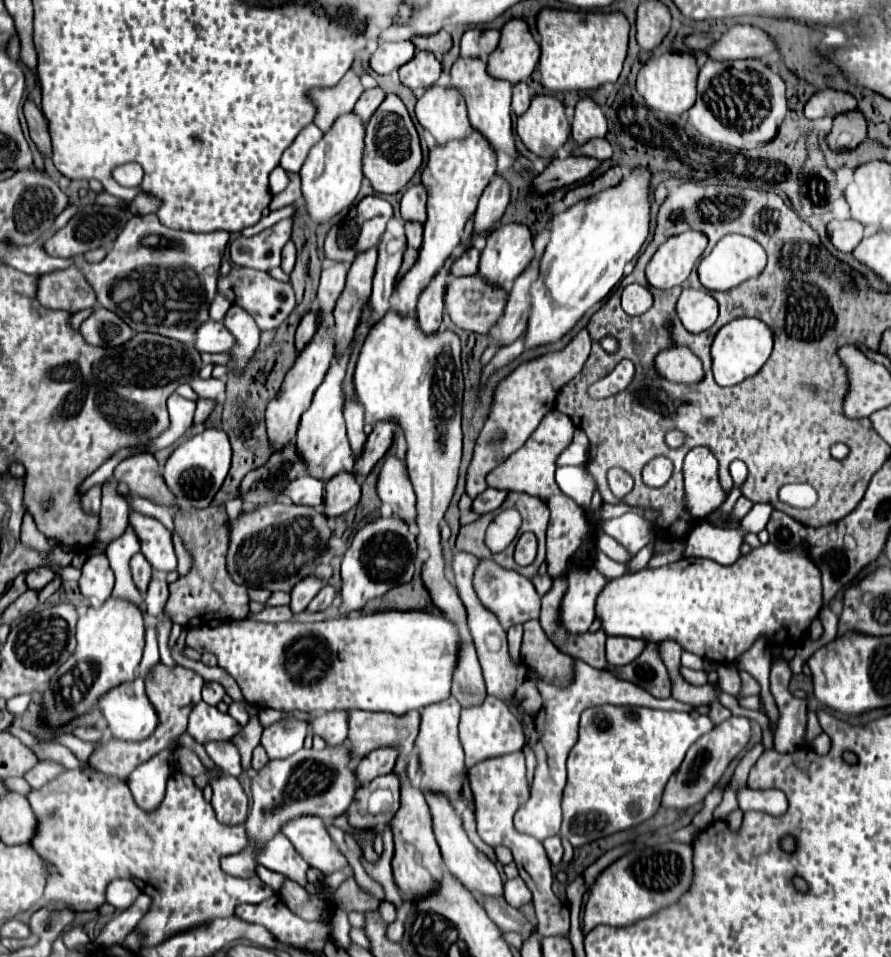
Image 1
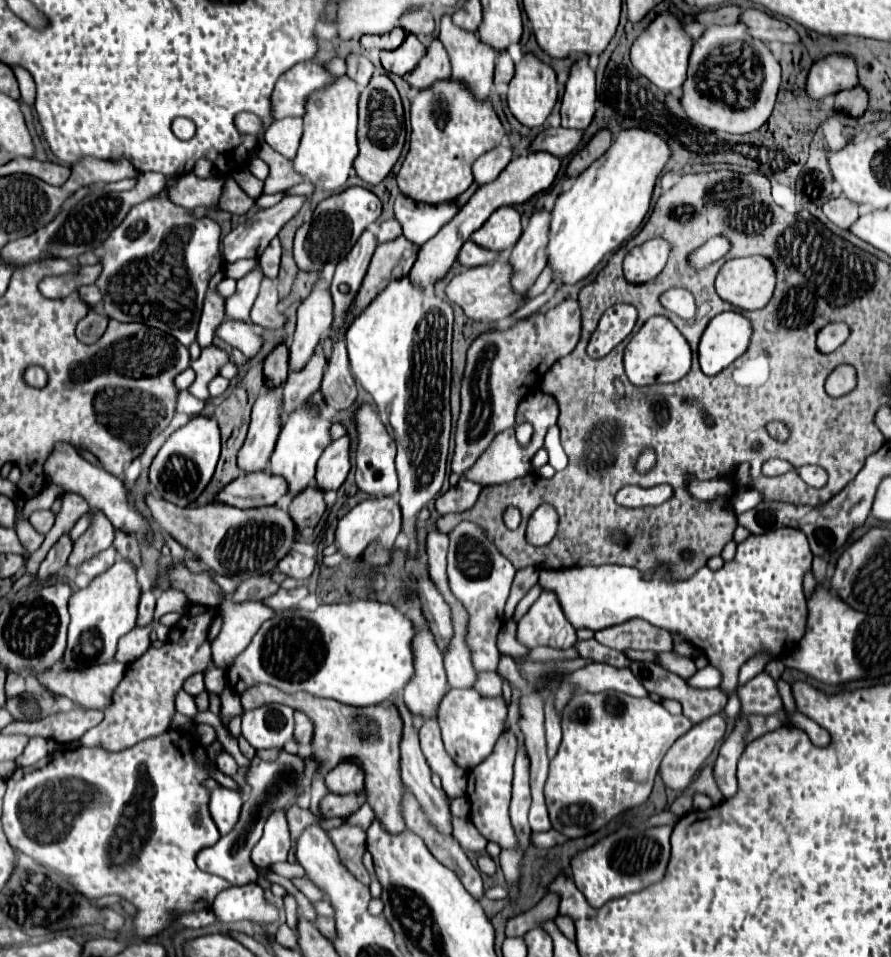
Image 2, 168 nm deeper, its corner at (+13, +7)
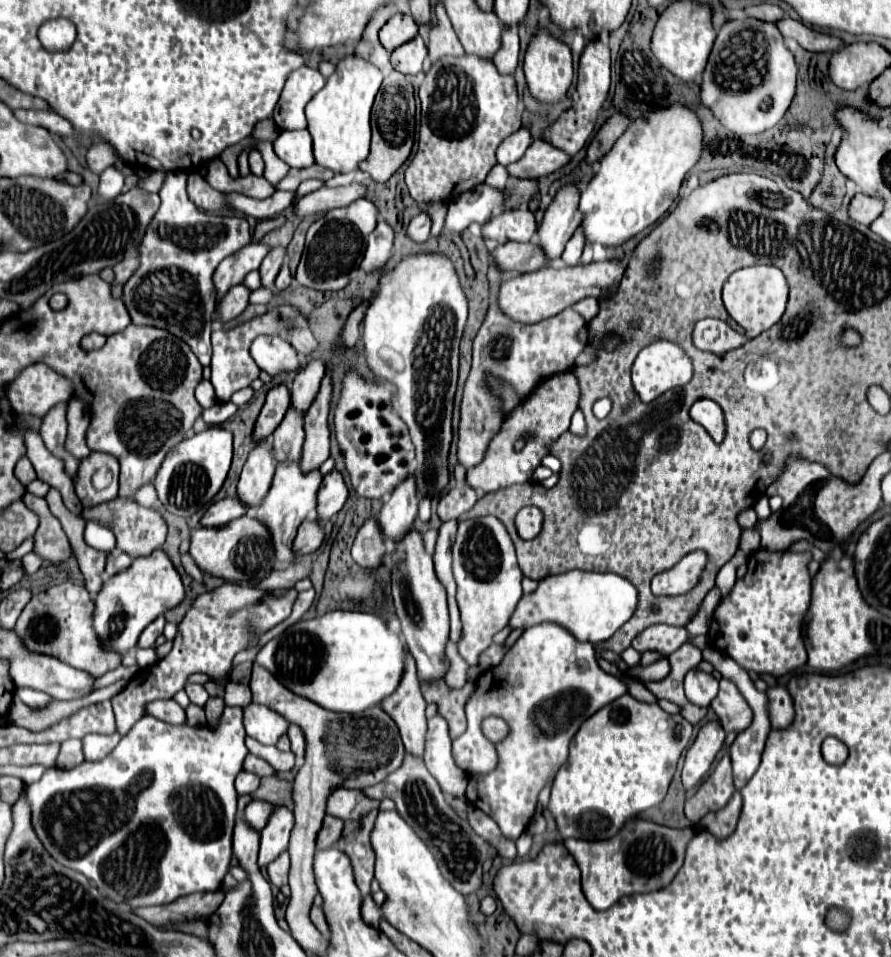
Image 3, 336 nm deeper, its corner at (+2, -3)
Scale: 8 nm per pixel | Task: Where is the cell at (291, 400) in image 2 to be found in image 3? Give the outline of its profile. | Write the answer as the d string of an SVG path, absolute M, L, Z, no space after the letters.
M290 406L284 420L274 430L272 442L274 442L274 456L278 462L298 458L302 454L304 444L304 412Z

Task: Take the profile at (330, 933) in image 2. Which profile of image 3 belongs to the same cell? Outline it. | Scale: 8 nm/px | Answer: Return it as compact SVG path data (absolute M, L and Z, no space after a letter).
M318 906L312 908L312 922L314 922L316 928L322 932L322 936L328 940L328 938L330 938L330 928L328 928L328 922L326 922L326 916L324 916L322 908L318 908Z

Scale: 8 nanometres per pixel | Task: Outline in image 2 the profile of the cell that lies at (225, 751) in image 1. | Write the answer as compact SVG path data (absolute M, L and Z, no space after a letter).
M221 752L221 754L217 756L217 768L219 768L225 776L233 776L233 774L239 770L237 762L233 760L233 756L231 756L229 752Z

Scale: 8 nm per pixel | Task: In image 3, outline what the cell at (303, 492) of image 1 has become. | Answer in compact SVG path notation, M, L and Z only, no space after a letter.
M224 498L224 500L218 500L216 504L212 504L206 510L200 524L216 528L216 526L228 524L228 522L232 522L232 520L244 516L244 514L248 514L248 508L240 498Z

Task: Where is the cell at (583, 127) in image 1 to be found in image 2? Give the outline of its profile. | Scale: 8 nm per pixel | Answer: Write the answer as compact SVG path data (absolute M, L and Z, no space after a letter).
M579 56L571 66L565 94L561 100L561 126L585 130L595 114L595 70L589 66L589 56Z

